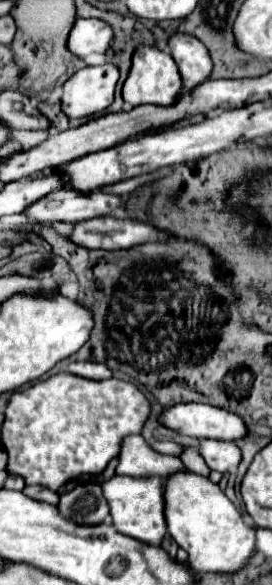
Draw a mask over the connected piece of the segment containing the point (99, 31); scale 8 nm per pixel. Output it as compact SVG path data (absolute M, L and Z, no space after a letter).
M79 18L69 34L69 50L77 56L87 54L105 54L109 50L109 44L113 40L113 28L109 22L99 18L83 20Z

